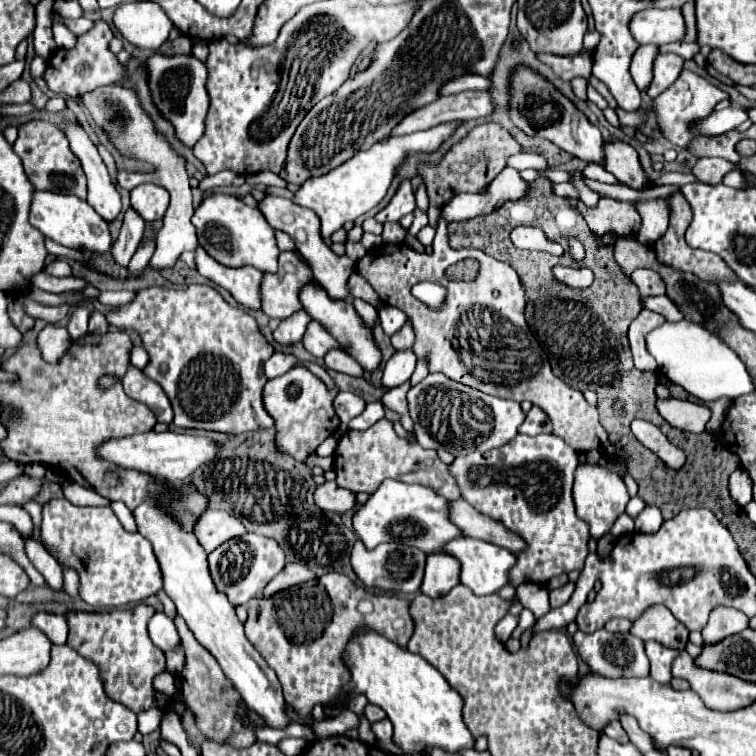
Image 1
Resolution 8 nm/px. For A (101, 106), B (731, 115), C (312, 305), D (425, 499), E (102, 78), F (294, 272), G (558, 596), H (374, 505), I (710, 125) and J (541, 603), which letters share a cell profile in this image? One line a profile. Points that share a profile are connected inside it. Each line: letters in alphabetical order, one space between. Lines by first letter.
A
B I
C
D H
E
F
G
J

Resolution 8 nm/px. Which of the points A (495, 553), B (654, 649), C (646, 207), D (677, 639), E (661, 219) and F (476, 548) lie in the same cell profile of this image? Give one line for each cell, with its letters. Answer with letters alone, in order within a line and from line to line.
A F
B
C E
D

